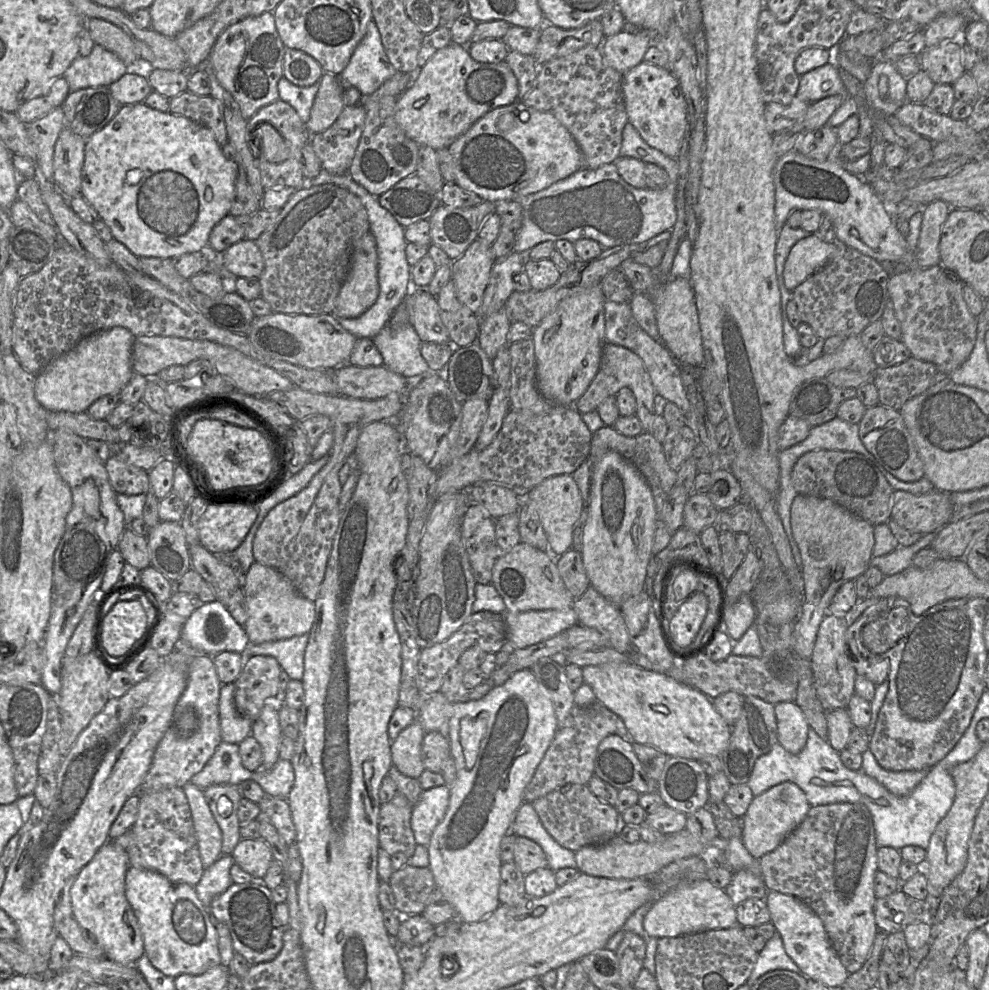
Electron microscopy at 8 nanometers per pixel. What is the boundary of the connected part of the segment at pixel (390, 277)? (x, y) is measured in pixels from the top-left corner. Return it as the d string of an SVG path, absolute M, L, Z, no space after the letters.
M353 179L346 180L350 182L334 182L334 184L358 196L366 208L370 224L369 231L376 240L379 295L376 302L361 316L357 318L337 318L337 320L357 338L366 337L373 339L387 325L395 309L413 289L411 266L407 262L405 252L408 242L405 239L405 228L397 222L388 210L379 204L379 196L372 195Z

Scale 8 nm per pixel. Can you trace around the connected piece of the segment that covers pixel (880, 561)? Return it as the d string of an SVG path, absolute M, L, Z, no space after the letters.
M928 533L922 536L916 543L907 546L899 546L889 554L873 557L870 560L870 565L877 567L884 577L891 576L910 568L914 555L922 549L931 546L936 533Z

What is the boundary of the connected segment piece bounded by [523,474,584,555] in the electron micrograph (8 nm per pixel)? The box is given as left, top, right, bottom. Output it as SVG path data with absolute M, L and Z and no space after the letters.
M562 474L545 479L531 489L523 500L538 514L546 534L549 548L563 555L572 548L573 531L584 509L584 501L572 475Z

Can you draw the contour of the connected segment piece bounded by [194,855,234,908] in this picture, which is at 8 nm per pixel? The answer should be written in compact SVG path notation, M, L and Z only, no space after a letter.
M221 855L204 873L194 886L196 895L201 903L208 908L215 897L226 891L233 883L230 868L234 860L232 855Z

